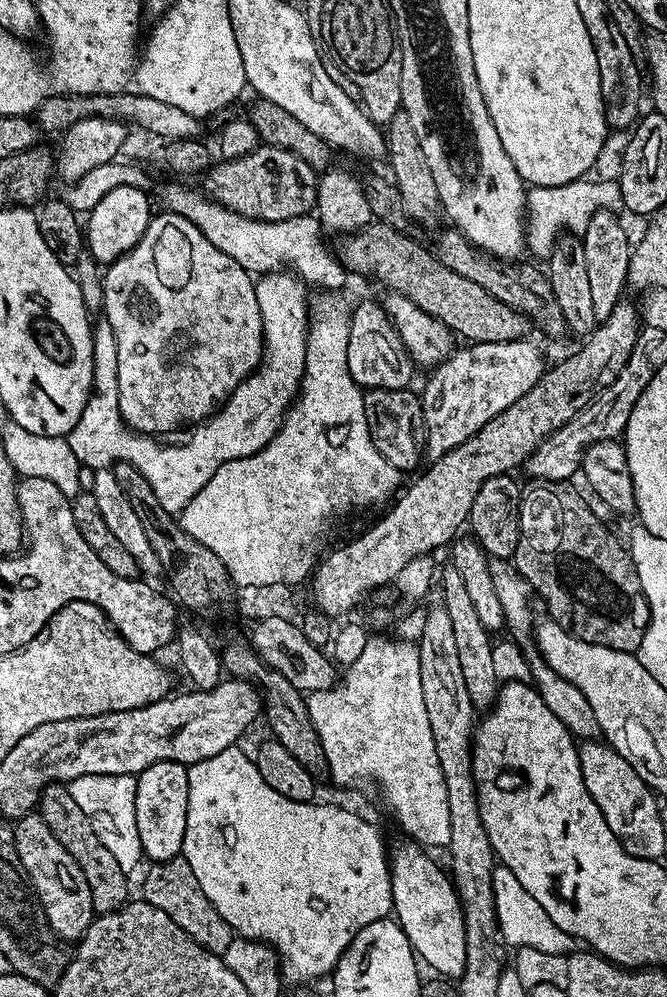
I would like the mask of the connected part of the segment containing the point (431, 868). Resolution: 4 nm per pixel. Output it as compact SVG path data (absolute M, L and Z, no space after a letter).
M401 839L401 844L391 849L388 868L392 871L392 912L400 928L406 934L412 951L421 961L433 968L440 978L459 978L466 970L466 926L464 907L460 905L460 895L456 893L451 875L444 872L431 860L429 853L415 840Z

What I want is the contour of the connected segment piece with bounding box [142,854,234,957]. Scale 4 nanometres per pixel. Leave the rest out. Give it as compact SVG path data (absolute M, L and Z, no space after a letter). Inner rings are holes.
M181 854L173 860L162 860L151 865L152 869L144 876L143 903L162 910L162 914L170 914L178 926L194 942L201 944L207 952L213 952L215 956L223 957L224 951L230 946L234 938L232 927L214 910L210 898L202 890L198 878L194 878L194 870L190 870L190 862Z

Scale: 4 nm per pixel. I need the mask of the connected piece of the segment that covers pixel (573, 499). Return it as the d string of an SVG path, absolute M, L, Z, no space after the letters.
M529 479L522 488L520 498L520 537L518 538L518 546L514 557L514 567L516 572L526 578L526 582L530 582L533 593L537 597L544 599L544 604L548 607L547 615L555 620L557 624L561 624L567 632L582 638L582 642L590 642L594 646L610 646L610 650L622 650L623 652L639 653L640 643L648 629L648 603L646 602L646 594L642 590L642 582L638 582L638 570L632 561L632 553L628 551L625 541L619 540L598 517L592 513L592 508L575 492L571 487L571 483L562 480L533 480Z

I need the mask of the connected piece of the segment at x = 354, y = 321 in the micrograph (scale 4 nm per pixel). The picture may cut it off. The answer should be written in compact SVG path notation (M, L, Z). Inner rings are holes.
M364 300L350 312L350 338L346 346L346 366L350 378L362 390L407 388L414 371L412 357L408 355L392 319L384 310L383 303Z

